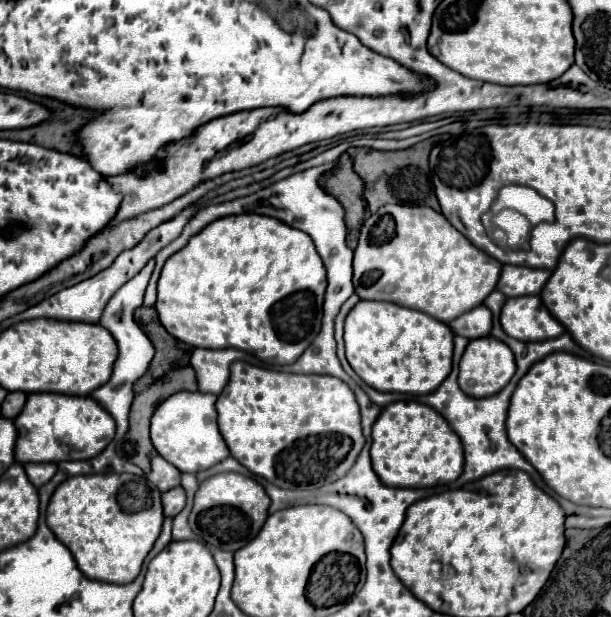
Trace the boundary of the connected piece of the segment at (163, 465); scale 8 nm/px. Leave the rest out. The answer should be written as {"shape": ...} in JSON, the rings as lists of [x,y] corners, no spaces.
{"shape":[[[154,456],[152,460],[150,460],[150,464],[152,464],[152,470],[150,470],[150,474],[146,476],[160,492],[166,492],[166,490],[170,490],[170,488],[176,488],[176,486],[180,486],[180,470],[178,468],[174,468],[170,462],[166,462],[162,456]]]}

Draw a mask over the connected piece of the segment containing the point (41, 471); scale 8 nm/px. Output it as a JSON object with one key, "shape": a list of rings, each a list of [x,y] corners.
{"shape":[[[24,464],[24,468],[36,488],[44,486],[56,474],[56,464]]]}

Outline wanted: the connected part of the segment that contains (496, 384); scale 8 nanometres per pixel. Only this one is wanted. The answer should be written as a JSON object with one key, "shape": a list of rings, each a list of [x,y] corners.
{"shape":[[[486,336],[486,338],[476,338],[470,340],[470,344],[466,346],[466,352],[460,360],[460,374],[458,374],[458,384],[462,388],[462,392],[470,398],[484,398],[484,396],[494,396],[496,392],[500,392],[510,378],[516,372],[516,362],[514,362],[514,354],[512,350],[496,340],[494,336]]]}

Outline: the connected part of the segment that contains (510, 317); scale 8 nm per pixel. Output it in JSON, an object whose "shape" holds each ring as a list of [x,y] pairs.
{"shape":[[[540,296],[508,298],[500,324],[504,332],[520,342],[542,342],[544,338],[558,338],[564,328],[540,302]]]}

